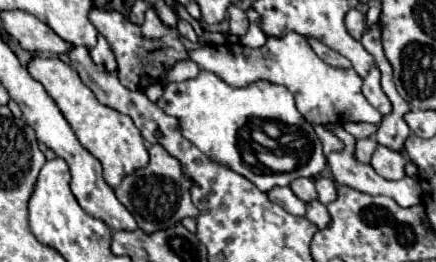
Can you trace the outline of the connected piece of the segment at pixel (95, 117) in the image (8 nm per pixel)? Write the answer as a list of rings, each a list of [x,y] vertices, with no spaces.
[[[33,56],[27,64],[27,70],[45,86],[49,96],[55,100],[65,120],[71,124],[75,136],[79,138],[81,146],[101,160],[103,178],[111,188],[117,188],[117,184],[127,174],[149,162],[143,136],[141,132],[137,132],[133,120],[129,120],[129,116],[121,116],[121,112],[113,112],[113,108],[105,108],[105,104],[101,104],[97,96],[93,96],[93,90],[77,76],[77,72],[73,72],[67,62],[63,62],[59,56]]]

